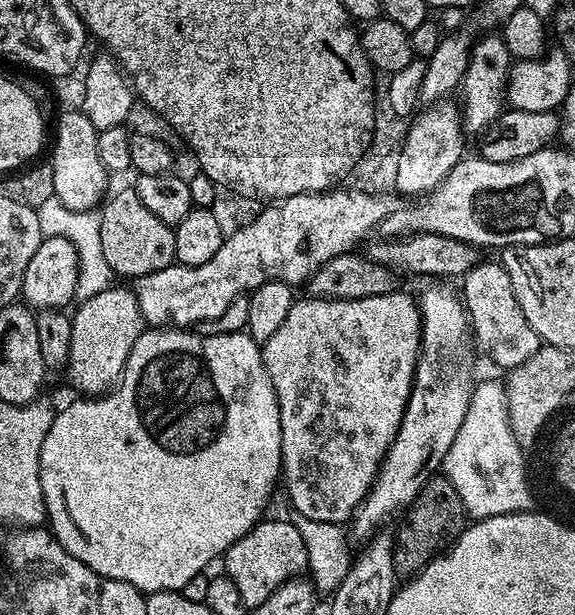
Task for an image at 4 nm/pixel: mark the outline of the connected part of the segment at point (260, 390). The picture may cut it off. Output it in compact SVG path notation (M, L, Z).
M149 327L138 342L134 342L134 350L130 350L130 358L126 358L126 366L111 395L107 398L76 398L80 400L72 400L57 411L54 422L50 422L50 430L46 430L46 442L42 442L40 481L50 531L67 552L78 558L78 562L86 562L86 566L99 576L121 580L145 594L179 592L190 578L201 575L211 560L219 561L242 534L260 523L267 513L264 511L268 508L268 495L278 488L282 476L282 426L278 418L278 398L270 374L266 374L261 345L248 335L243 331L203 336L194 330Z

